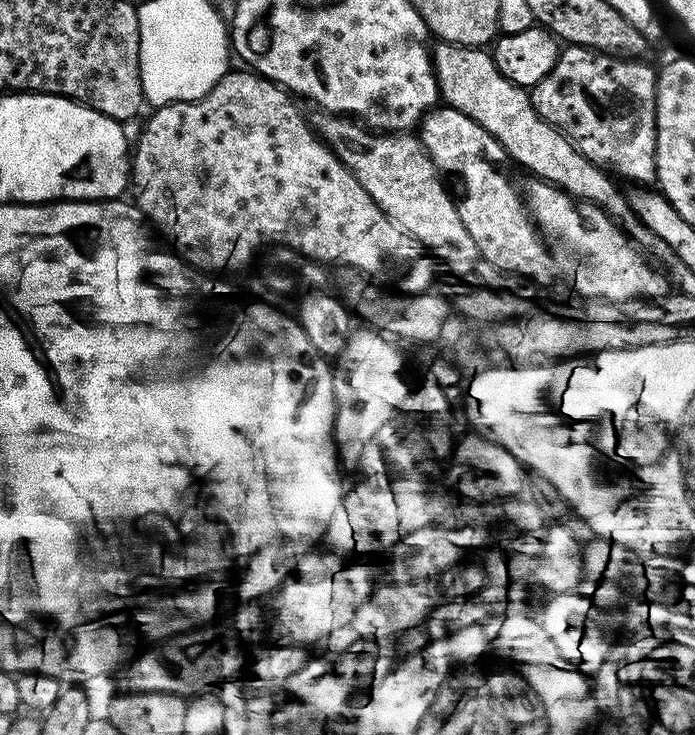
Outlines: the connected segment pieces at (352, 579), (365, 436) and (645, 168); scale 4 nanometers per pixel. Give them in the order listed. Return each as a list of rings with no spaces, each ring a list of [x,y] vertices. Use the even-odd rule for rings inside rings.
[[[350,562],[337,568],[327,576],[302,580],[289,578],[271,593],[272,600],[272,636],[280,646],[309,646],[316,644],[342,629],[349,629],[353,622],[354,613],[369,597],[376,586],[372,580],[372,572],[366,562]]]
[[[376,330],[353,331],[348,345],[340,351],[334,364],[332,385],[336,399],[336,451],[345,469],[364,460],[364,451],[386,422],[397,419],[400,407],[408,396],[408,384],[404,381],[404,360],[387,335]]]
[[[580,44],[567,45],[559,53],[556,59],[556,65],[541,80],[530,88],[532,97],[532,105],[534,110],[544,119],[547,124],[553,126],[561,132],[562,135],[570,137],[572,145],[580,149],[580,153],[589,160],[590,163],[596,164],[599,168],[603,168],[605,172],[613,177],[621,176],[624,180],[632,180],[633,185],[648,186],[656,180],[656,73],[655,67],[651,68],[645,61],[640,58],[621,58],[616,54],[607,52],[593,52],[583,48]]]

